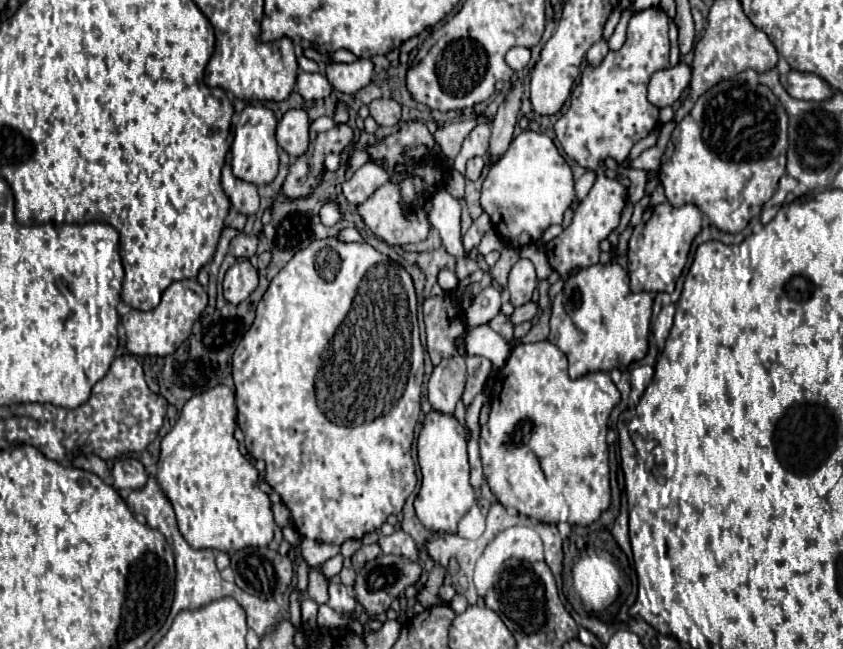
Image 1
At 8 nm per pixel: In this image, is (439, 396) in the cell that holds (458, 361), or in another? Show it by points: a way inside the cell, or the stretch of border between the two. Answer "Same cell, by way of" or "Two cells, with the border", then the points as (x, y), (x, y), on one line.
Same cell, by way of (435, 392)

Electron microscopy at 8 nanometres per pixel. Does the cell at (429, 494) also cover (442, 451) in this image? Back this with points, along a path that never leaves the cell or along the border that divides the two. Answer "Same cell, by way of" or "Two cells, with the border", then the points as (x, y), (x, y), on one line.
Same cell, by way of (435, 473)

